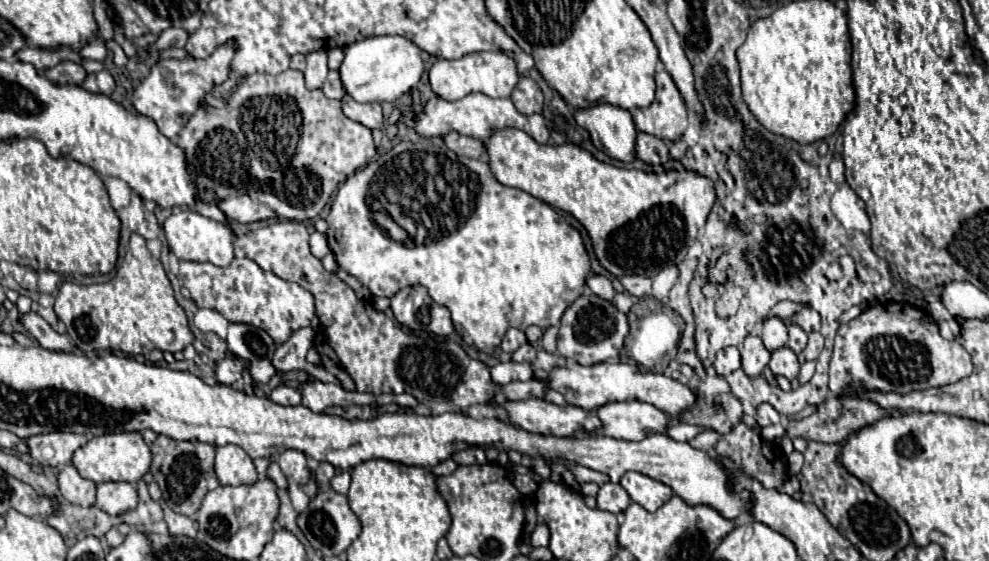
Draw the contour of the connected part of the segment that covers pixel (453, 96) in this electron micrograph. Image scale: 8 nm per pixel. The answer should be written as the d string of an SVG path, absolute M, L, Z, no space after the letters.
M476 52L460 60L436 60L430 70L432 90L444 100L460 100L472 92L482 92L490 98L508 98L518 78L514 60L504 52Z

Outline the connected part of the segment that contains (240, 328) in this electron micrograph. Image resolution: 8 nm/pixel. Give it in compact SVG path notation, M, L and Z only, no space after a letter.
M230 324L226 342L228 350L234 356L244 358L248 362L250 376L254 380L252 388L264 388L270 382L270 378L276 374L272 366L276 344L272 342L272 338L264 330L254 326Z

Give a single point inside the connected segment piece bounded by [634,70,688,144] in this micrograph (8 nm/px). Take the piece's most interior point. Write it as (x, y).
(666, 117)

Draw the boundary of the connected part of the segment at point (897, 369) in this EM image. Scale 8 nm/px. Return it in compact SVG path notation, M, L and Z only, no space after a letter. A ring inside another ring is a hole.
M890 302L868 308L840 326L830 360L830 390L834 396L844 398L858 398L858 388L908 394L954 384L970 376L972 368L970 354L958 342L944 340L938 332L938 324L926 310L912 304ZM846 384L854 384L854 392L846 392Z

